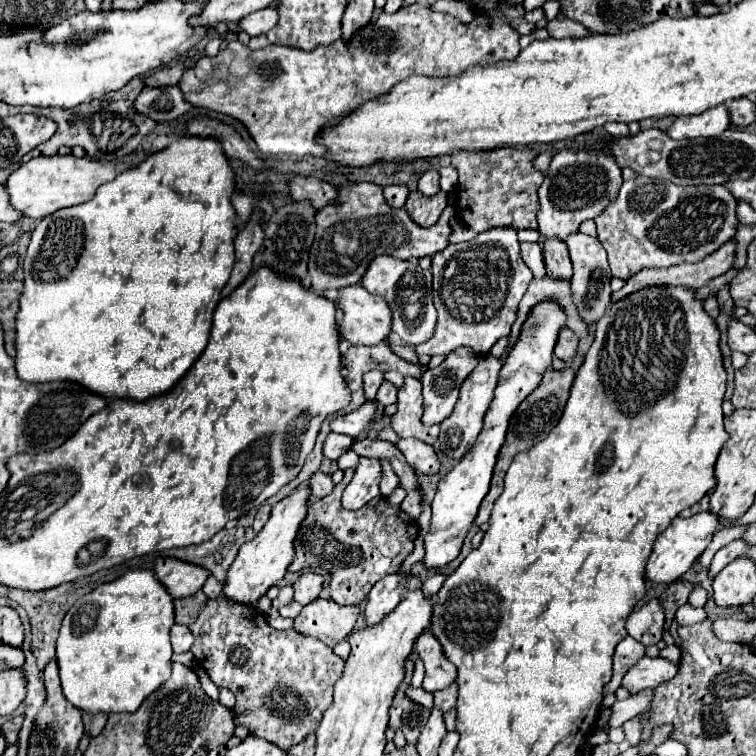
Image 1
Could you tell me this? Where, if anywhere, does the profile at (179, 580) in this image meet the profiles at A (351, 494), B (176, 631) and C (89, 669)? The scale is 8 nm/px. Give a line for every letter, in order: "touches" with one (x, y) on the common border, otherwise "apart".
A: apart
B: apart
C: touches (162, 585)

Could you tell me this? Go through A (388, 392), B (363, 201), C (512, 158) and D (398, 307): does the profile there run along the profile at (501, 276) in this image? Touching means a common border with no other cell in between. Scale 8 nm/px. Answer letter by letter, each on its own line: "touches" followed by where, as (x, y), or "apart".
A: apart
B: touches (439, 251)
C: touches (498, 227)
D: touches (436, 312)

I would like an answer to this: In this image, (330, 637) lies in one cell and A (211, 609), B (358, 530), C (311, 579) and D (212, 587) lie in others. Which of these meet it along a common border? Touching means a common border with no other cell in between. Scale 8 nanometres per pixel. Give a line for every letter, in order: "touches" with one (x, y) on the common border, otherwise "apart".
A: touches (312, 637)
B: touches (343, 604)
C: touches (310, 601)
D: apart

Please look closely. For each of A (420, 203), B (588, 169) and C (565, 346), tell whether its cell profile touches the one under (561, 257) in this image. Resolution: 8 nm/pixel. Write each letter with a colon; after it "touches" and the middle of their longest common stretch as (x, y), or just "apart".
A: apart
B: touches (556, 238)
C: apart

